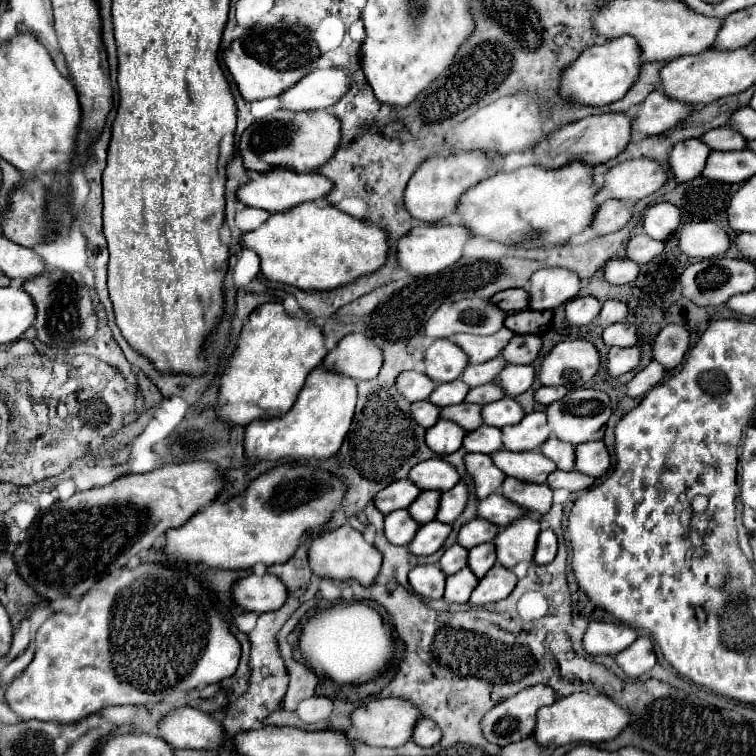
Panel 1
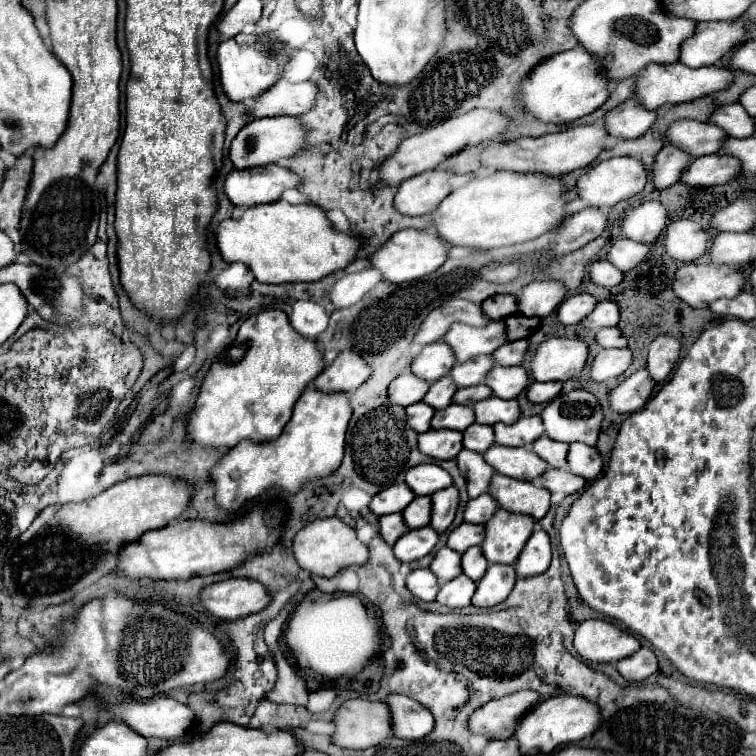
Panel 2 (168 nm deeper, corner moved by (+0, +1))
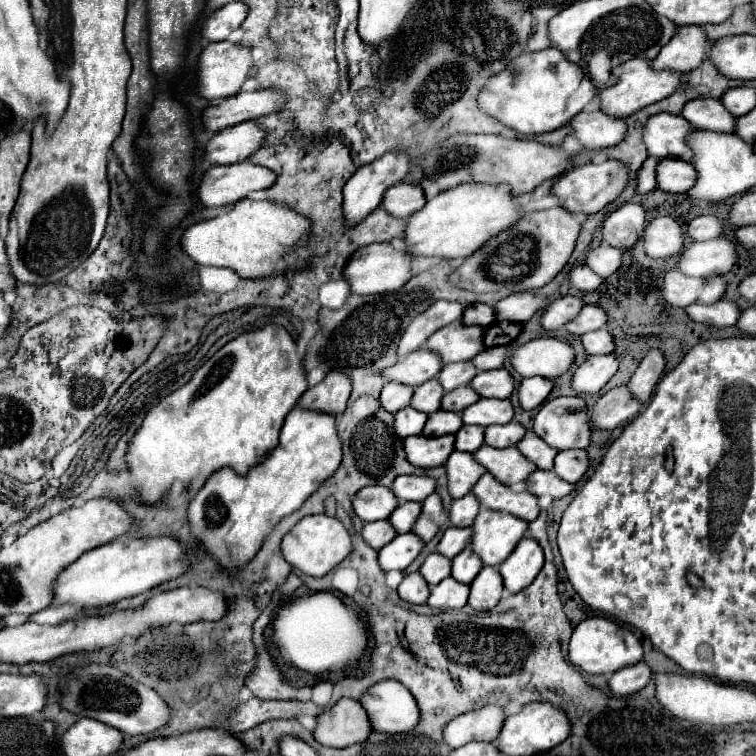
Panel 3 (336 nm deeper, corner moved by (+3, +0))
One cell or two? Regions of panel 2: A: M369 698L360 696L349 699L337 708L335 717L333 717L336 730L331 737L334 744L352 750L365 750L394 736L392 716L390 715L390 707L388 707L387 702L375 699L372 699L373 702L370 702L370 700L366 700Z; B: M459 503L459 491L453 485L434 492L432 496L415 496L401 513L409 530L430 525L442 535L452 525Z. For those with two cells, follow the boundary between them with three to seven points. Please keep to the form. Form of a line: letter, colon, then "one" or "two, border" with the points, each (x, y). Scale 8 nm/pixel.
A: one
B: two, border (431, 496), (431, 510), (430, 524)

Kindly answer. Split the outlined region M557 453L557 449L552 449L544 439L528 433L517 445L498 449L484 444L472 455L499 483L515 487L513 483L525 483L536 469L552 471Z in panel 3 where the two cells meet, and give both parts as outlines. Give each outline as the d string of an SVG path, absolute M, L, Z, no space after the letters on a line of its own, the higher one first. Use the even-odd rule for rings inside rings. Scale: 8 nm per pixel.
M528 433L521 441L517 442L517 445L513 446L519 449L522 457L526 457L528 461L533 462L536 469L547 471L554 469L554 460L558 453L557 449L552 449L541 437Z
M481 445L472 454L477 464L485 467L503 485L515 487L513 483L525 483L530 473L536 470L533 462L522 457L519 449L511 445L508 448L498 449L493 445Z

